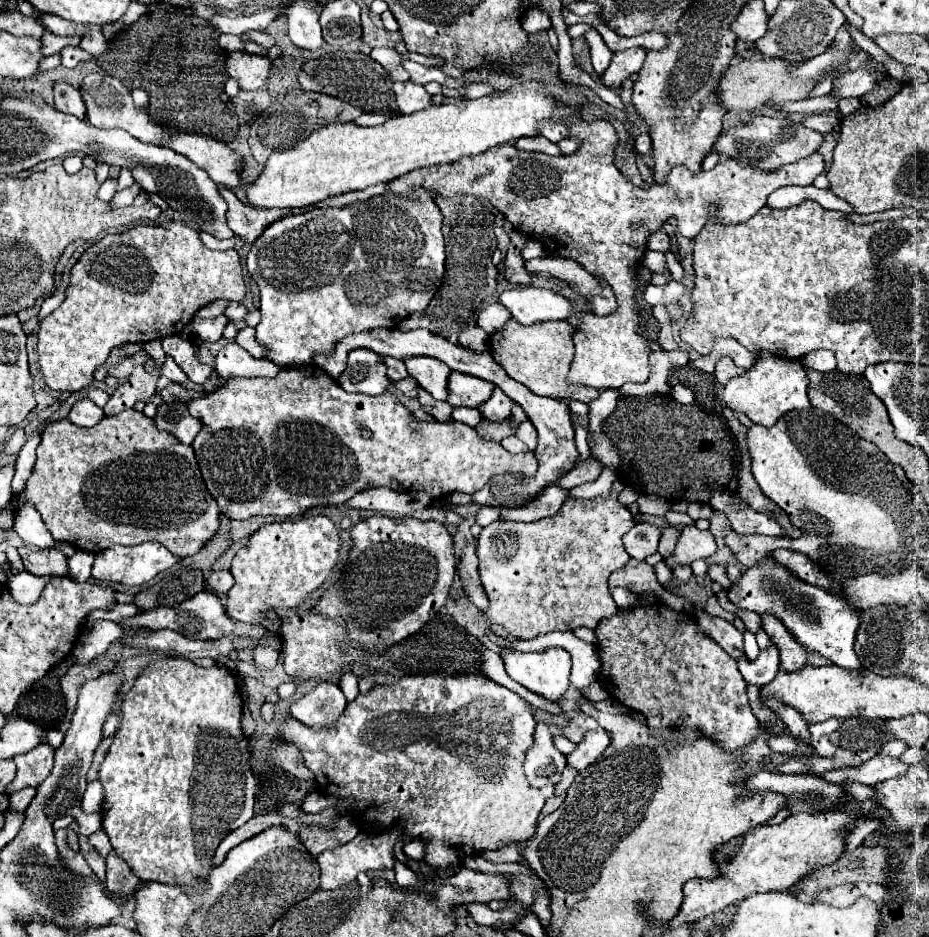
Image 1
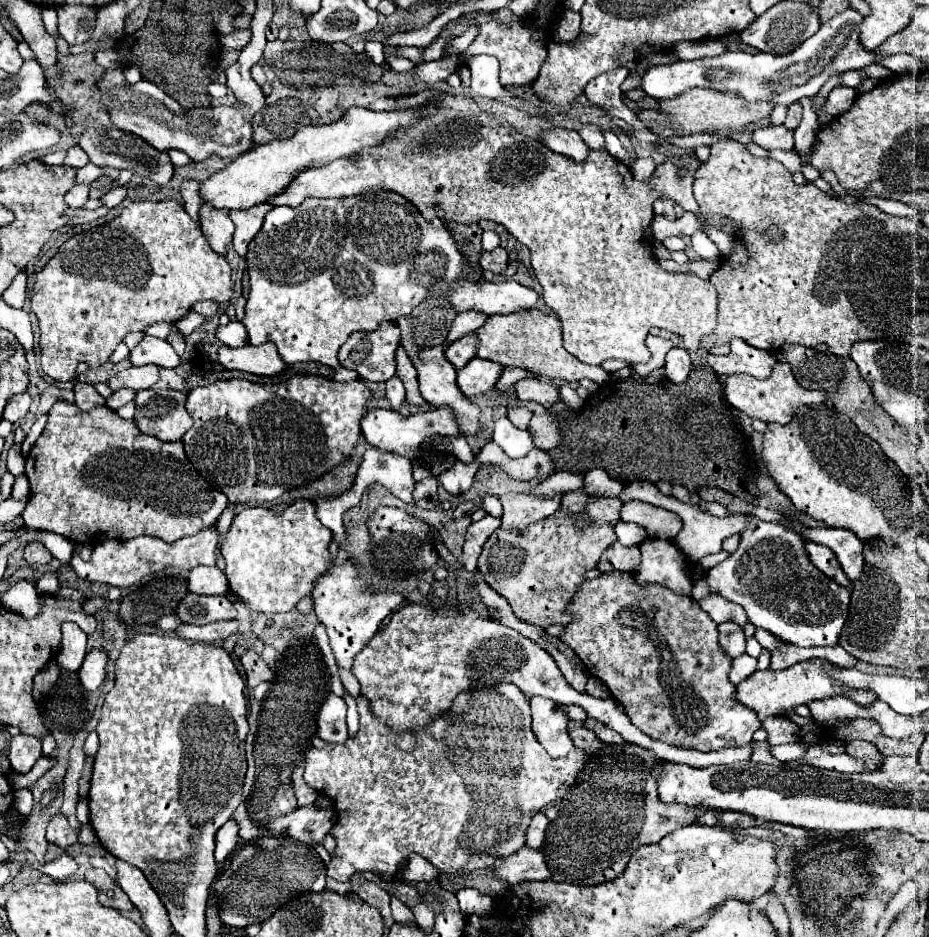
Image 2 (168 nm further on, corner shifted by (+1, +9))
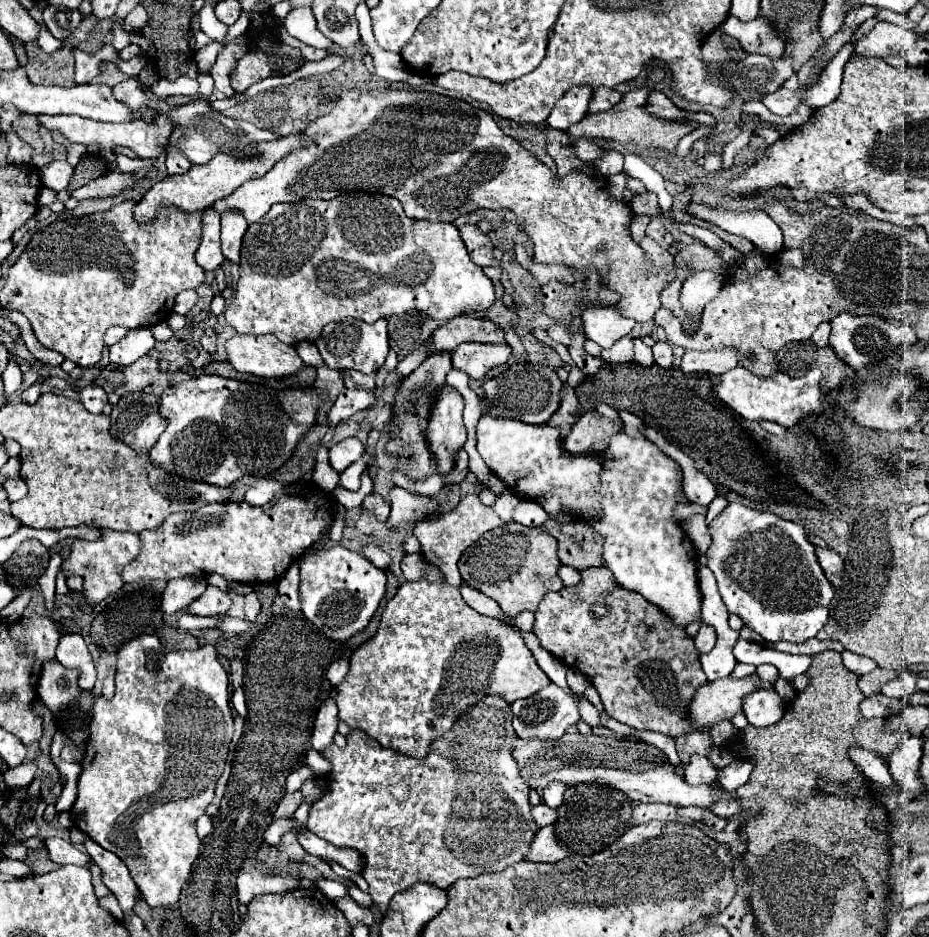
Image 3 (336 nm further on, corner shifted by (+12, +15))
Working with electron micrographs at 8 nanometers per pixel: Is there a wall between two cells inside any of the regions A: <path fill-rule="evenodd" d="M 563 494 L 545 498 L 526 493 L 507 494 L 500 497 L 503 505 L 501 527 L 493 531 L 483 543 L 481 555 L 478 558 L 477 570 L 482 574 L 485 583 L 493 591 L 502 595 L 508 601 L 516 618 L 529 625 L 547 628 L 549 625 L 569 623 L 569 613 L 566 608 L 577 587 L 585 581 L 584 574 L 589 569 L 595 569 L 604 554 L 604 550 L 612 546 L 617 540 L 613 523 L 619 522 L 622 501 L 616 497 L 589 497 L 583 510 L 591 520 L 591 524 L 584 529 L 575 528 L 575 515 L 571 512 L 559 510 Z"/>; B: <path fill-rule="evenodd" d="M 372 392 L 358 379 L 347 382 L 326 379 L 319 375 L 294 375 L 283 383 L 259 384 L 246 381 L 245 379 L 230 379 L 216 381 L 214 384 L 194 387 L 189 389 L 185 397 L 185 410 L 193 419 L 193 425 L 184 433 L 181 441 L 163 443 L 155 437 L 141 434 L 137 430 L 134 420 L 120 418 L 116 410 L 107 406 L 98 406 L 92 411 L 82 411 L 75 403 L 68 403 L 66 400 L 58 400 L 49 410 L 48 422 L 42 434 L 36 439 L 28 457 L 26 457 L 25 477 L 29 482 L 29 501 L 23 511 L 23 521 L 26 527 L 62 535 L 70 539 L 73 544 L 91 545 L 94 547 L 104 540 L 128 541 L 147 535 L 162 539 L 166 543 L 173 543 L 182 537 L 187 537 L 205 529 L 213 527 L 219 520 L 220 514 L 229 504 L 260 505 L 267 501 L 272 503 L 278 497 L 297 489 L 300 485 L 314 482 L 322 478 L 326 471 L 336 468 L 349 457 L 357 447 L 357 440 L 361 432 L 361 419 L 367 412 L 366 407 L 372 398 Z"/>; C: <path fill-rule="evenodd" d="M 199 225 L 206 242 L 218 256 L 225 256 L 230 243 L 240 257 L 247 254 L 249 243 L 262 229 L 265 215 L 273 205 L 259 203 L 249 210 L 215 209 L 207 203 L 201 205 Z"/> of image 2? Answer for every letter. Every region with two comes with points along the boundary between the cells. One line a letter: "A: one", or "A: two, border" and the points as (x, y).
A: two, border (558, 510), (525, 527), (518, 529), (501, 527)
B: two, border (181, 441), (185, 457), (195, 470), (214, 488), (222, 492), (227, 497), (229, 503)
C: two, border (229, 210), (228, 215), (234, 225), (233, 242)

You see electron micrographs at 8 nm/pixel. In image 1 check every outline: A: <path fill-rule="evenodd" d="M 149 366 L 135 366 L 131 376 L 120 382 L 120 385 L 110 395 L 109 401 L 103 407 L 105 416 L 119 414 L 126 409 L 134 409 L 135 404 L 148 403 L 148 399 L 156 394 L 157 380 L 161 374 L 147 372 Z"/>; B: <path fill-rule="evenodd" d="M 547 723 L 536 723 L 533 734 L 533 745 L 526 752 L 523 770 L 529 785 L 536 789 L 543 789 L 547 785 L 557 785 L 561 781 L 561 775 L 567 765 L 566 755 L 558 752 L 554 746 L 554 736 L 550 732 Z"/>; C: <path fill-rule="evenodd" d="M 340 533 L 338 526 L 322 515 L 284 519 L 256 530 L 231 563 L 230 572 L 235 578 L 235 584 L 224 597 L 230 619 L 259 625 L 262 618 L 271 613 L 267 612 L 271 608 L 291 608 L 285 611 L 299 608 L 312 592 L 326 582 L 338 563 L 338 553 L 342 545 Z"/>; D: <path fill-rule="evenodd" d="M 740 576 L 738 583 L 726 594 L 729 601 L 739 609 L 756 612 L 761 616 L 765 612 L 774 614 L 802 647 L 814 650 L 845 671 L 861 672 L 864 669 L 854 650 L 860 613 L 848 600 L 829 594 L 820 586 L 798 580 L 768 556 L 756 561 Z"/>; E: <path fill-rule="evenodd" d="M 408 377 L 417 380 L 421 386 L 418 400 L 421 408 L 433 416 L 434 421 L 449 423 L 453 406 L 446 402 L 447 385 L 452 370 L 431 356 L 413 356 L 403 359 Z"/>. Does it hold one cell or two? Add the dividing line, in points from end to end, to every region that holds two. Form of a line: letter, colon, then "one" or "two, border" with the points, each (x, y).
A: one
B: one
C: one
D: one
E: two, border (421, 389), (424, 389), (434, 399), (445, 401)

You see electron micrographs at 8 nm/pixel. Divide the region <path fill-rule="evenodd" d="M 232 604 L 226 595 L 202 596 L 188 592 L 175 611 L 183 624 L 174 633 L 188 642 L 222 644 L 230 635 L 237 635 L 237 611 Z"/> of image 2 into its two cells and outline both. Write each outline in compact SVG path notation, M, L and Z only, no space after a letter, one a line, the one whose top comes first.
M188 592L175 614L183 623L207 625L214 621L235 620L237 611L232 604L226 595L202 596Z
M236 620L214 621L201 626L183 623L174 633L188 642L222 644L230 635L237 635L238 625Z

